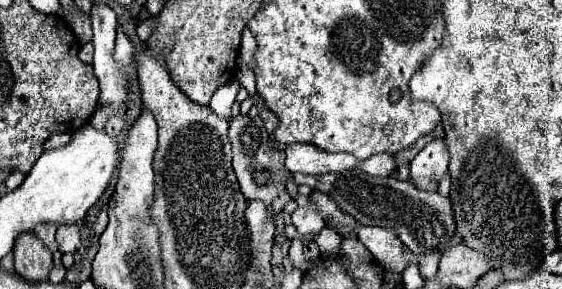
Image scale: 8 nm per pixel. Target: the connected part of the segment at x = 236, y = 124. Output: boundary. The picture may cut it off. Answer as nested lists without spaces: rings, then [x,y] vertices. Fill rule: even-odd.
[[[249,115],[231,117],[229,139],[233,143],[233,169],[239,179],[243,195],[247,199],[265,201],[267,209],[271,211],[271,201],[285,191],[285,183],[291,177],[291,173],[285,169],[285,153],[269,145],[269,133],[265,131],[261,117],[249,117]]]

